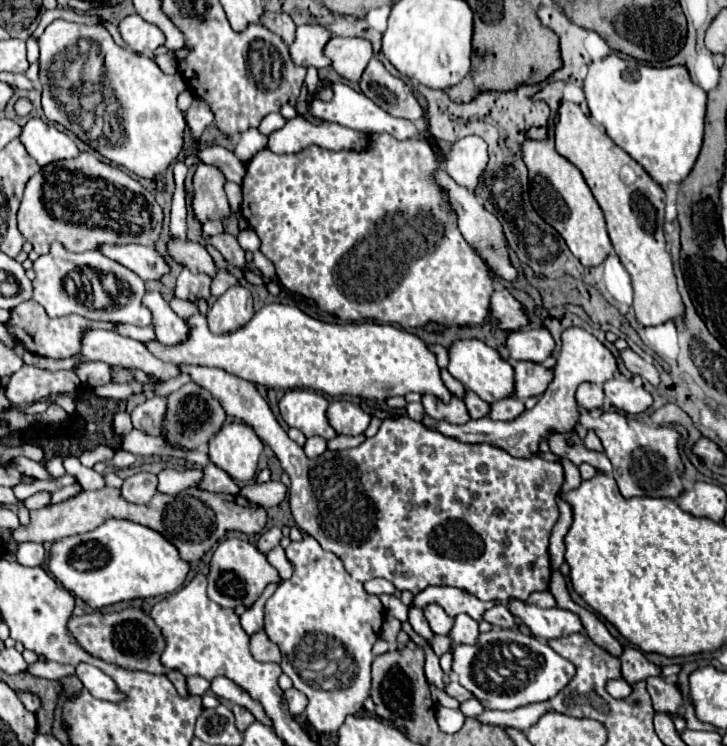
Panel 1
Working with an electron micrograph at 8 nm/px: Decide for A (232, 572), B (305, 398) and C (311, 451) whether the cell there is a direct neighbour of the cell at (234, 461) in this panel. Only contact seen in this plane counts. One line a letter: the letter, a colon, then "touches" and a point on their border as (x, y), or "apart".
A: apart
B: apart
C: apart

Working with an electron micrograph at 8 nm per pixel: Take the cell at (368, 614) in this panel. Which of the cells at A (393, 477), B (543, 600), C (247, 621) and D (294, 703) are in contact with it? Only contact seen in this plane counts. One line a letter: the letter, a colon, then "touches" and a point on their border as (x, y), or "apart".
A: touches (335, 555)
B: apart
C: touches (263, 617)
D: touches (304, 694)

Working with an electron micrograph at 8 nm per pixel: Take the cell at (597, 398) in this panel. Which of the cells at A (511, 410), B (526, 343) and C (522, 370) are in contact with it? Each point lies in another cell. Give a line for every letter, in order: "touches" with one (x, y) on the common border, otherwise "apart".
A: apart
B: apart
C: apart

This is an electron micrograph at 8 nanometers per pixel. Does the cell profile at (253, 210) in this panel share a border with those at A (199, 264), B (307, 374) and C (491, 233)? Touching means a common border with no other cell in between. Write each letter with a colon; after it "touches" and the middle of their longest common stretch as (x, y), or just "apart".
A: apart
B: touches (369, 321)
C: touches (456, 218)

